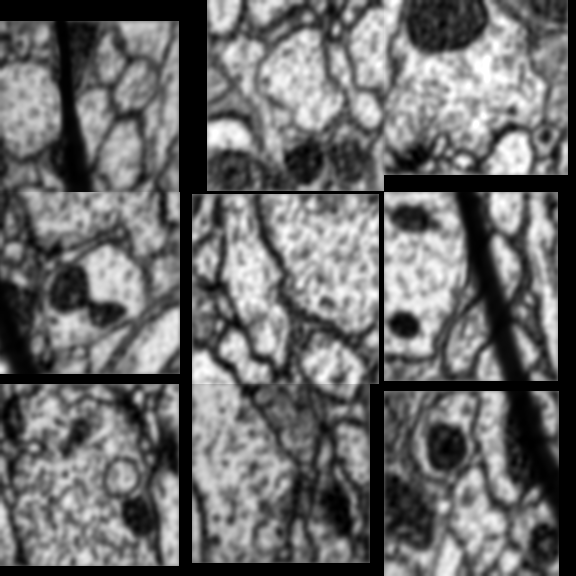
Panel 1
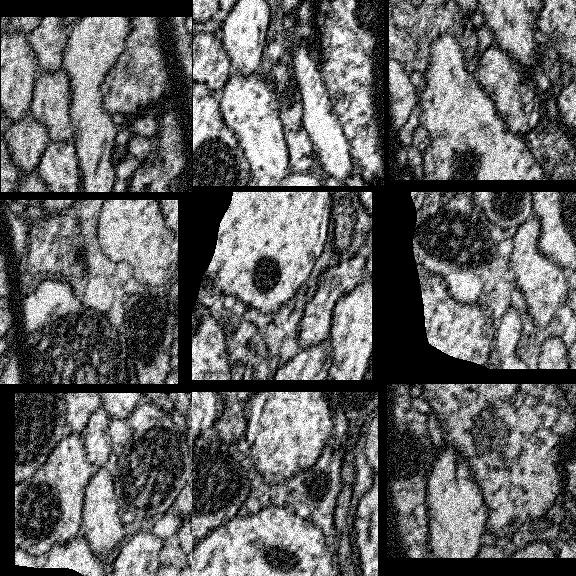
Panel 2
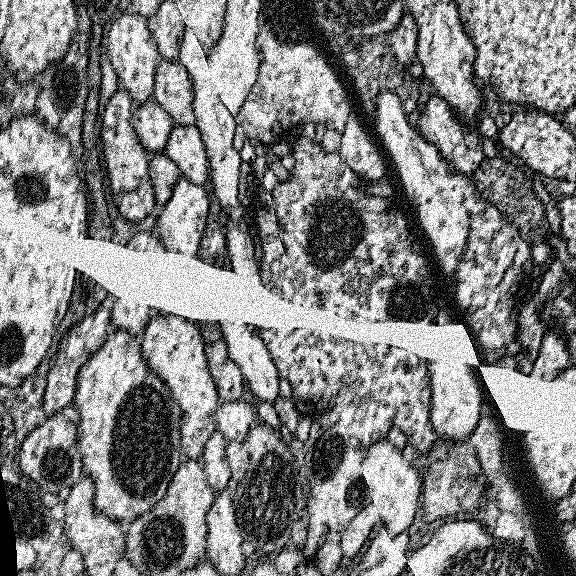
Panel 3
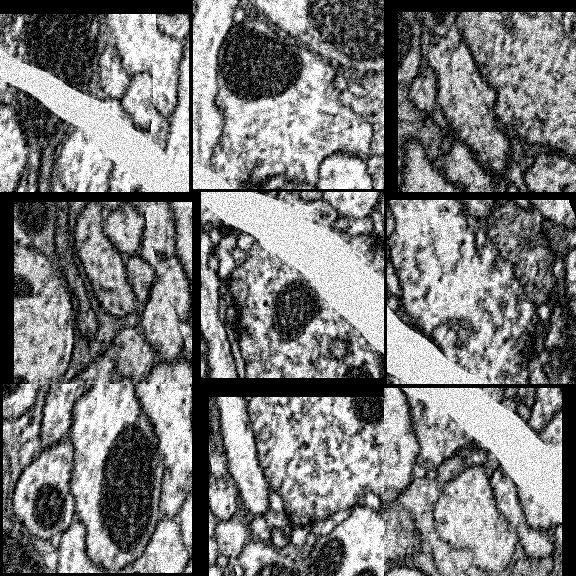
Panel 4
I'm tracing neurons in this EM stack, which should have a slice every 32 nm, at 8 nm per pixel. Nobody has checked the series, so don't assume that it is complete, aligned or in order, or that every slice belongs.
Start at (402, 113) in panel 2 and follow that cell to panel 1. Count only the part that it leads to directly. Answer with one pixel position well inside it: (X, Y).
(510, 161)

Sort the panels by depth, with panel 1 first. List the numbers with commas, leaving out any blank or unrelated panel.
1, 4, 3, 2

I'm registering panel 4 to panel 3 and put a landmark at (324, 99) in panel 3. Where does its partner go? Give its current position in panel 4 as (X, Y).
(292, 149)

